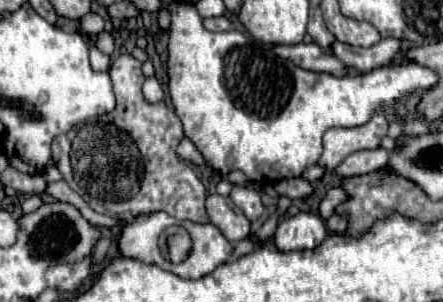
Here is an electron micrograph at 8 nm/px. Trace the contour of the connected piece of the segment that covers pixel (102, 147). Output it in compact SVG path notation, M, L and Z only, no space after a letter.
M121 54L113 60L109 74L117 98L117 106L109 114L113 122L107 118L91 118L79 126L71 140L73 170L65 174L67 184L99 214L115 216L127 212L127 216L135 218L139 214L163 210L177 220L207 224L207 190L195 172L175 154L183 138L181 120L163 102L147 104L143 100L141 86L145 76L141 72L141 62L131 54Z

